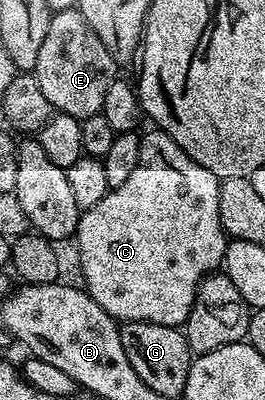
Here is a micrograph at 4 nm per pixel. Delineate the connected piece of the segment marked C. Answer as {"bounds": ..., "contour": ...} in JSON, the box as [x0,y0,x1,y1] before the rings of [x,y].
{"bounds":[73,132,228,329],"contour":[[[153,132],[141,134],[138,166],[127,181],[106,193],[100,203],[81,210],[73,240],[78,241],[81,284],[115,321],[160,323],[177,329],[185,326],[202,280],[221,266],[228,238],[220,223],[220,179],[193,161],[167,133]]]}

